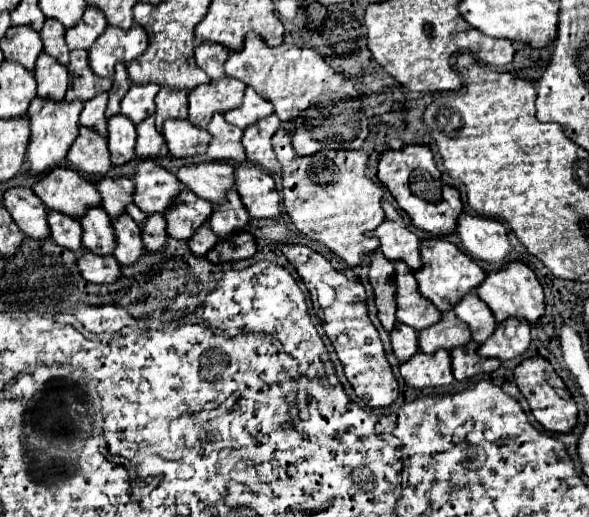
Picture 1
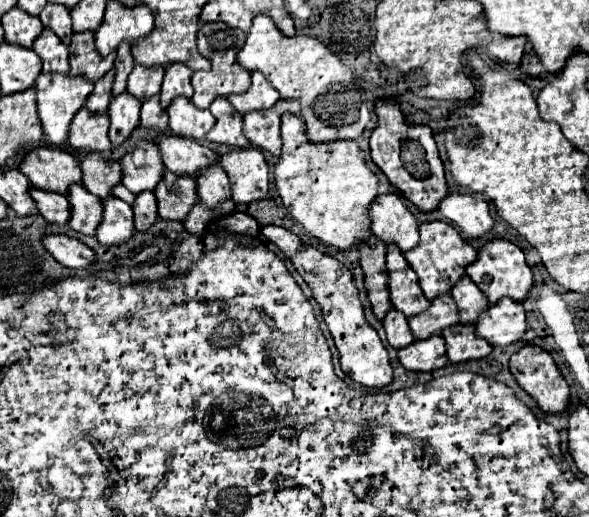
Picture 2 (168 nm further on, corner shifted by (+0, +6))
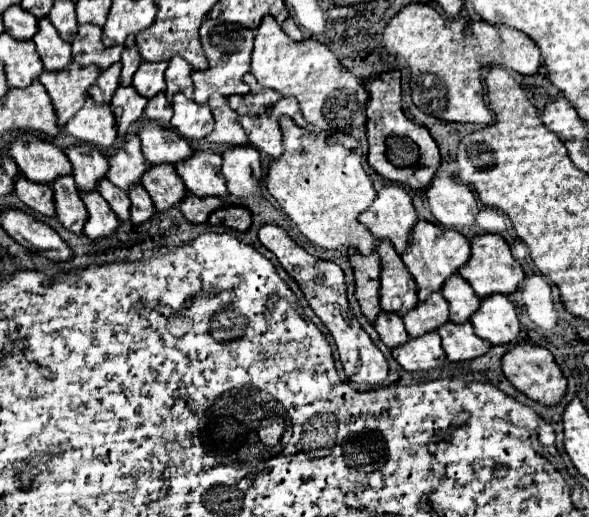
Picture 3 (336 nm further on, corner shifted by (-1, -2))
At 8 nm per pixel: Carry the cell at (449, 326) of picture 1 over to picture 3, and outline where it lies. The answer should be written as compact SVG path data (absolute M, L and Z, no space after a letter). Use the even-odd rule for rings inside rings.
M440 292L432 294L428 300L420 302L416 310L404 316L406 332L410 334L410 338L418 338L426 332L438 330L442 324L448 322L448 314L448 302L444 300L444 296Z

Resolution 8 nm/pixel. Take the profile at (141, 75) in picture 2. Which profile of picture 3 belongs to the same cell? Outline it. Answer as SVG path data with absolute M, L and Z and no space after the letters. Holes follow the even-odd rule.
M142 62L140 64L132 80L132 86L140 92L140 96L154 98L158 92L166 90L166 82L164 82L166 66L168 66L166 62Z

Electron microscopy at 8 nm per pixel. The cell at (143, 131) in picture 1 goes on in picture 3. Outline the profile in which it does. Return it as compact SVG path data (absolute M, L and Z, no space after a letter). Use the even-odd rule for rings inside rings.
M164 92L156 94L152 100L148 100L148 106L146 106L146 118L150 122L158 122L162 126L168 126L170 124L170 118L172 118L172 106L170 102L166 100Z

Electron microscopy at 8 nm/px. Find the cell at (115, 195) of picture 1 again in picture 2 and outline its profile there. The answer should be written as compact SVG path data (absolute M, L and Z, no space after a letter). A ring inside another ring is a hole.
M109 154L85 156L81 160L81 172L83 172L83 186L99 198L111 194L111 188L121 182L121 166L119 162L109 158Z

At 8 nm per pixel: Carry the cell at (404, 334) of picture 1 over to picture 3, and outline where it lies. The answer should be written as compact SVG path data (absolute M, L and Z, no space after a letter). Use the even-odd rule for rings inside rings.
M380 312L380 316L374 320L374 328L380 336L380 340L388 346L388 348L398 348L402 346L406 340L410 340L404 322L400 316L392 314L392 312Z

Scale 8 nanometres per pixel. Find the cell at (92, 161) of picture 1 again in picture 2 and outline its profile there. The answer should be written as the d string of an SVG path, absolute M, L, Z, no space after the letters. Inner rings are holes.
M85 106L75 114L69 126L67 142L81 152L109 152L109 116L93 114Z

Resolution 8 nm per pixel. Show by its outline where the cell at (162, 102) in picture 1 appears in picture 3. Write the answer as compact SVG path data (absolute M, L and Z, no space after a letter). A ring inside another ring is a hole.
M180 56L172 58L172 62L168 62L168 70L166 70L166 98L172 100L174 94L184 94L186 98L192 98L192 66L182 60Z

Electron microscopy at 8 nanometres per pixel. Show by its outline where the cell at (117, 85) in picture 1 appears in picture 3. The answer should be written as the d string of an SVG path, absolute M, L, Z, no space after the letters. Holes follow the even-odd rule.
M130 36L128 40L126 40L126 44L124 44L124 50L122 50L122 74L120 74L120 86L130 86L130 82L132 82L132 76L134 76L134 72L138 70L138 66L140 66L140 54L138 54L138 50L136 50L136 46L134 46L134 38Z

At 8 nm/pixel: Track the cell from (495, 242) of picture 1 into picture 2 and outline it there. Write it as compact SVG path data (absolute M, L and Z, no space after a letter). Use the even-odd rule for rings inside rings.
M451 190L447 198L441 200L439 212L449 220L451 226L457 226L467 238L479 238L493 230L489 204L467 194L457 194L457 190Z

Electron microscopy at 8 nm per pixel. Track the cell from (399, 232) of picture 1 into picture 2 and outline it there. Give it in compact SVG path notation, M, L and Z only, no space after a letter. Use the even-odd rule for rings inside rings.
M397 192L379 194L369 206L371 230L385 244L397 244L407 252L419 244L419 224Z

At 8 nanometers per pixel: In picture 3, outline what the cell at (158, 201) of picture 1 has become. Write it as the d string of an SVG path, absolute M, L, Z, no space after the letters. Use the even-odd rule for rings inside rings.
M132 136L128 138L122 148L118 148L110 158L108 158L108 180L116 184L120 190L128 192L130 186L140 184L144 172L150 168L142 150L140 150L140 138Z

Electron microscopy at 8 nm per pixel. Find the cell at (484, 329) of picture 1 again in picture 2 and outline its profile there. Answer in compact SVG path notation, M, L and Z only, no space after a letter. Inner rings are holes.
M463 276L455 288L451 288L451 296L457 302L457 310L459 310L459 322L463 324L475 324L479 314L487 310L489 300L483 296L483 292L479 292L479 288L475 286L475 282L469 280L469 276Z

